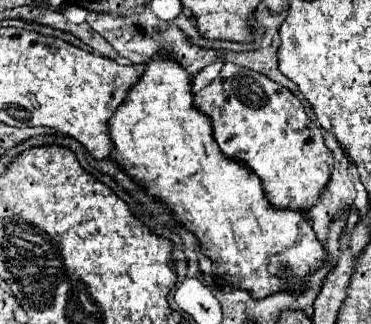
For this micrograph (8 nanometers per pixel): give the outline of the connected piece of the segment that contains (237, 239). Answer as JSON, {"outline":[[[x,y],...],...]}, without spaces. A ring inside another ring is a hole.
{"outline":[[[156,53],[146,63],[136,85],[130,87],[124,103],[110,117],[108,129],[116,147],[116,163],[130,177],[140,181],[150,195],[162,199],[170,211],[178,215],[180,223],[198,237],[202,253],[214,261],[216,275],[226,285],[242,287],[256,299],[284,289],[296,291],[302,285],[302,277],[312,269],[318,269],[326,259],[326,251],[318,243],[306,215],[270,207],[266,193],[262,193],[262,181],[252,179],[252,171],[246,169],[246,165],[226,157],[218,149],[212,121],[194,105],[192,77],[178,65],[178,61]],[[278,253],[282,253],[282,259],[270,259]]]}

